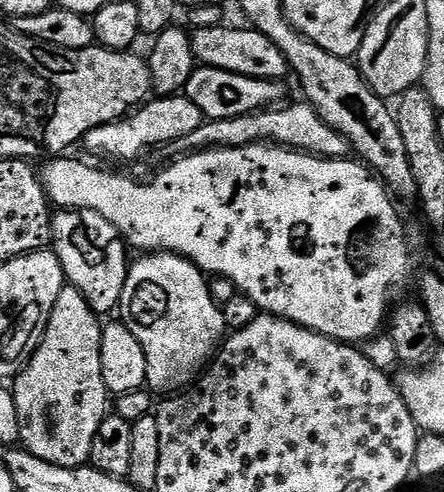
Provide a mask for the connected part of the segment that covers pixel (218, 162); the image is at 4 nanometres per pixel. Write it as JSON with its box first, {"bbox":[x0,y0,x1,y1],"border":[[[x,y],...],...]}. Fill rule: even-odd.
{"bbox":[41,142,412,346],"border":[[[264,142],[246,144],[243,148],[206,148],[203,152],[180,155],[175,158],[179,160],[173,161],[168,168],[161,169],[152,180],[134,180],[131,176],[102,172],[101,169],[94,168],[83,160],[63,159],[67,158],[48,159],[44,163],[48,164],[41,168],[41,179],[47,191],[48,201],[56,209],[101,214],[119,231],[120,236],[132,249],[140,248],[138,251],[143,254],[176,252],[178,256],[192,260],[208,277],[224,276],[226,280],[233,282],[242,295],[248,296],[255,303],[260,313],[292,320],[302,328],[308,328],[334,340],[341,340],[344,344],[359,346],[380,335],[389,316],[387,303],[391,300],[391,291],[394,288],[405,287],[410,280],[412,283],[411,244],[407,241],[407,228],[403,225],[403,216],[399,213],[398,206],[394,204],[396,201],[387,185],[358,159],[326,160],[320,156],[312,156],[310,152],[297,152],[293,148],[284,148],[281,144]]]}

